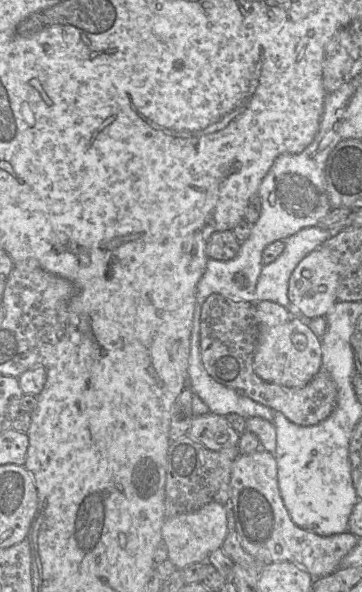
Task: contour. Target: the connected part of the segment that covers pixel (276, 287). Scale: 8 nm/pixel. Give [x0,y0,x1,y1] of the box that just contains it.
[256,226,337,319]

